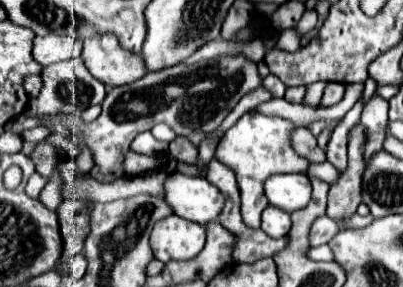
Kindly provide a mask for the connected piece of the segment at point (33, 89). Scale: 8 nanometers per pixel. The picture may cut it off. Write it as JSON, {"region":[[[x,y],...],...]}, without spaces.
{"region":[[[28,75],[28,77],[24,77],[24,89],[26,89],[26,93],[30,97],[36,97],[40,93],[40,89],[42,89],[40,75]]]}

